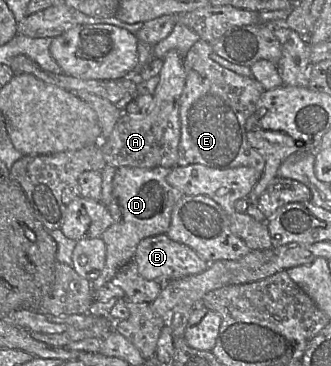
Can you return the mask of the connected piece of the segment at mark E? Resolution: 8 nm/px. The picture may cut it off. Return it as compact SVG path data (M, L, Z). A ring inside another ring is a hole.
M199 39L184 57L186 81L180 104L181 138L178 166L203 164L226 169L252 167L263 173L265 158L248 142L246 121L265 88L256 79L239 75L210 58L212 45Z

